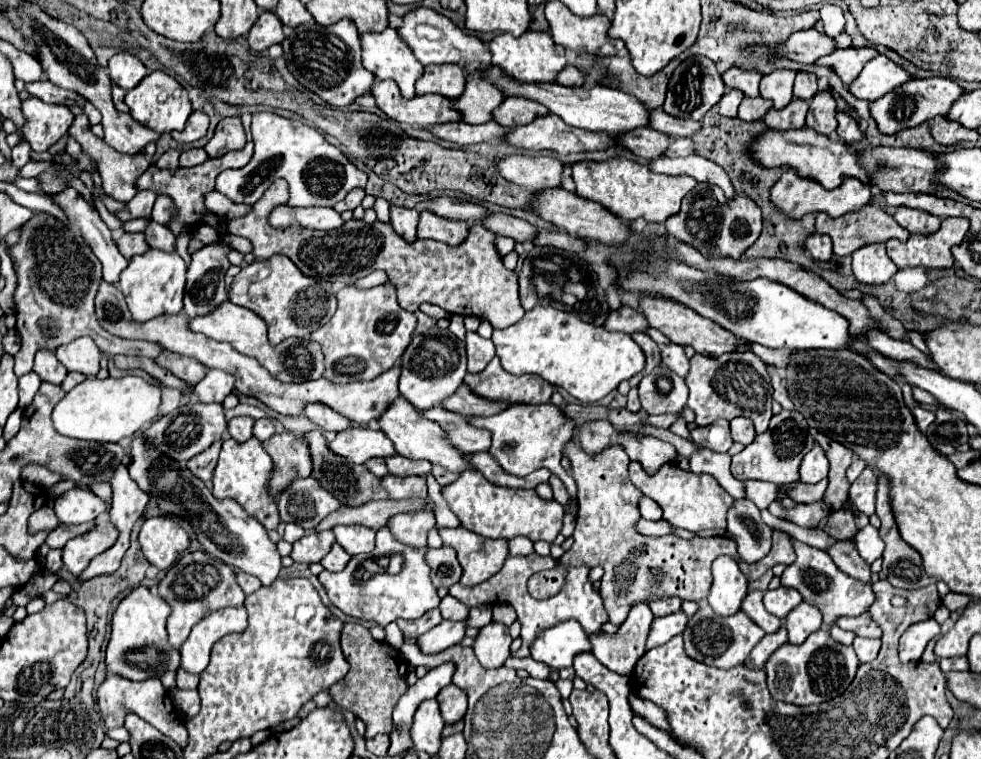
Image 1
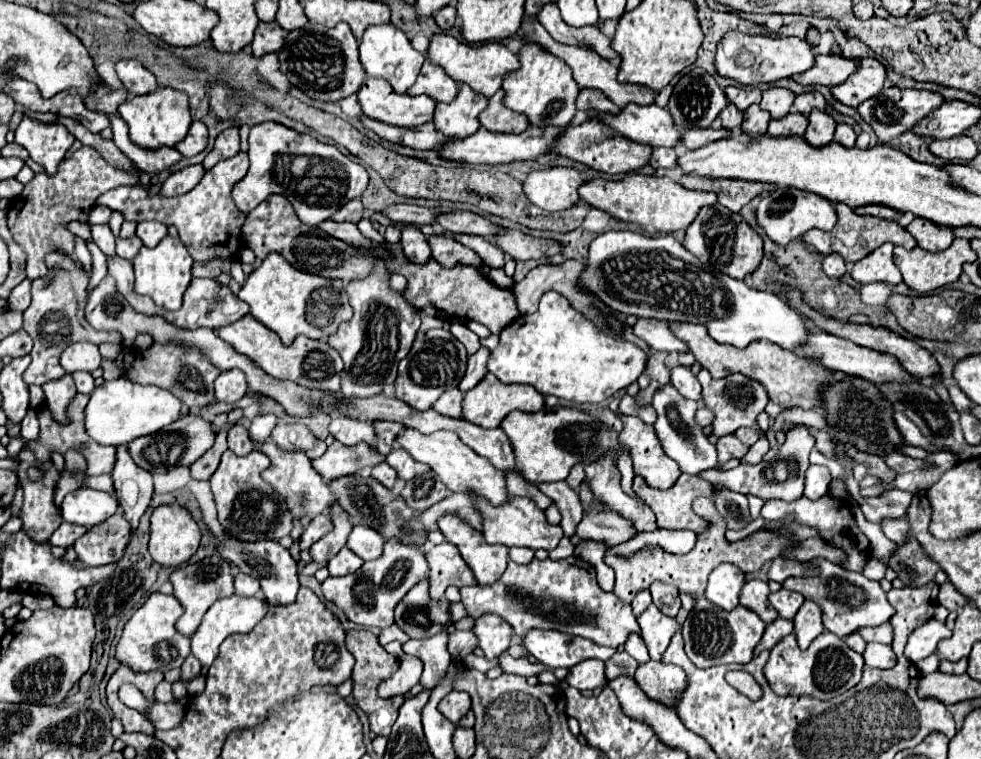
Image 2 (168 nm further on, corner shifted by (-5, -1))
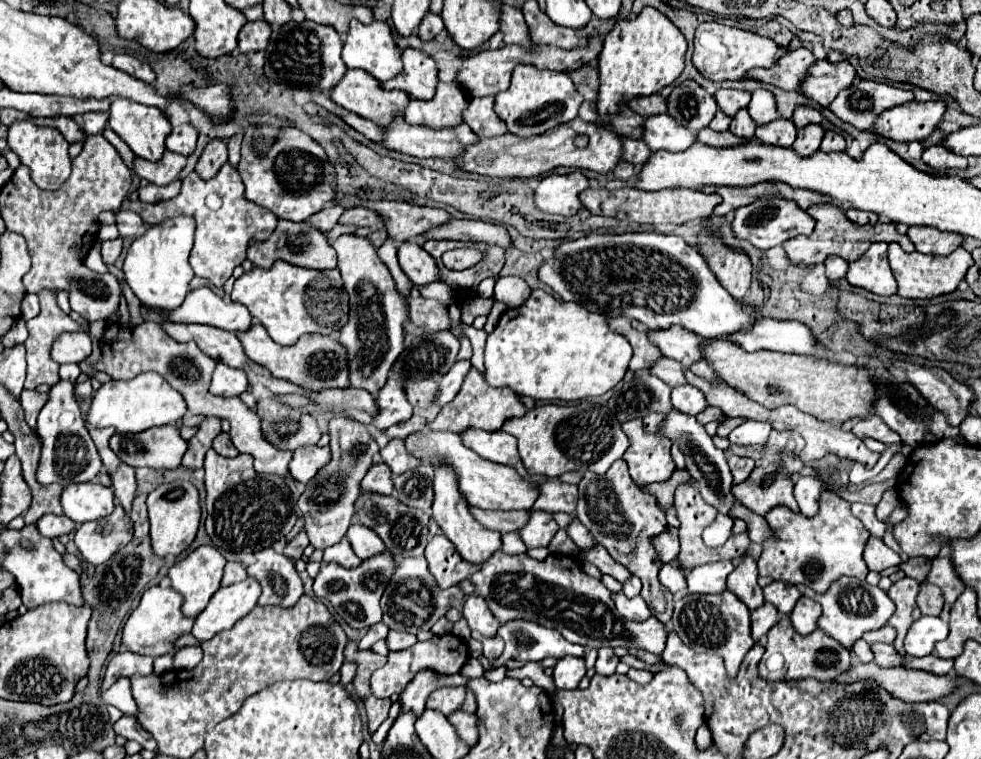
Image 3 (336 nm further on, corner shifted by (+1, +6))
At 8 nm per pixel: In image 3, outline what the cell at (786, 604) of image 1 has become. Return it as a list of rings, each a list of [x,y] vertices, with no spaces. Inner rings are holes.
[[[773,581],[771,585],[767,585],[763,589],[763,593],[765,593],[765,601],[775,605],[779,613],[791,613],[797,599],[801,597],[801,593],[795,585],[781,583],[781,581]]]

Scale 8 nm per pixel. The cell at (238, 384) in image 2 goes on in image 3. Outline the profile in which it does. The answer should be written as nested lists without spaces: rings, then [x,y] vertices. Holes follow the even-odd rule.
[[[217,363],[209,391],[213,395],[237,397],[247,389],[247,375],[241,369],[233,369],[225,363]]]

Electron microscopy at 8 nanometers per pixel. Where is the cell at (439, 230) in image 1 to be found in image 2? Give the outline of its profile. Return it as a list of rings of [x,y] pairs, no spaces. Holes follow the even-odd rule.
[[[431,236],[429,246],[433,250],[433,260],[437,260],[443,268],[453,268],[455,264],[465,264],[465,266],[485,266],[483,260],[471,250],[465,248],[463,244],[455,242],[453,238],[447,236]]]

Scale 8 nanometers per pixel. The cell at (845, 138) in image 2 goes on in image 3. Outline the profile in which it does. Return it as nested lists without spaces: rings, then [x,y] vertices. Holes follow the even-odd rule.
[[[825,131],[825,137],[823,137],[823,143],[821,143],[821,151],[829,153],[829,151],[843,151],[845,149],[845,139],[841,133],[835,133],[835,131]]]

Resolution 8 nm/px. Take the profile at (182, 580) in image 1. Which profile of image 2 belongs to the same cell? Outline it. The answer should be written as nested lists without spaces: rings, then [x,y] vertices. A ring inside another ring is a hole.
[[[219,554],[203,558],[197,564],[187,564],[183,568],[177,568],[171,574],[171,582],[175,586],[175,598],[181,602],[181,606],[185,608],[185,614],[177,620],[177,630],[183,636],[193,636],[197,626],[201,624],[205,612],[219,600],[225,596],[233,596],[233,576],[231,576],[231,566],[229,562],[225,562]]]

